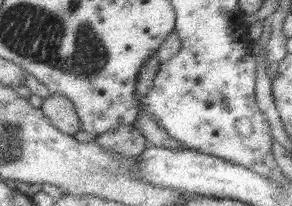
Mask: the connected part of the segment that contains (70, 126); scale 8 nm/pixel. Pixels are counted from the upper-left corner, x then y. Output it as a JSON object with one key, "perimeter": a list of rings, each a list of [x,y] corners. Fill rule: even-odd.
{"perimeter":[[[53,92],[44,99],[42,110],[45,115],[65,133],[73,135],[80,131],[81,118],[76,105],[66,96]]]}

